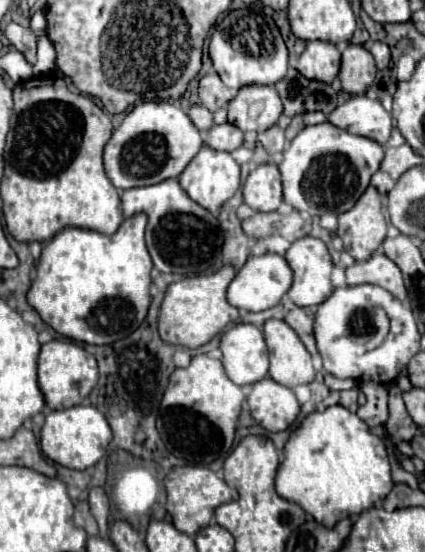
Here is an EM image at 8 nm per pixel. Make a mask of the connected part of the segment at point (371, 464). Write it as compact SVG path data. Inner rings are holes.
M334 405L320 411L310 413L298 429L292 431L286 447L284 461L278 467L276 475L276 491L284 499L300 505L306 513L310 513L324 527L334 527L340 519L346 519L354 513L362 513L370 507L380 507L384 497L392 491L392 475L390 475L390 459L386 447L380 437L372 435L368 425L346 407Z

